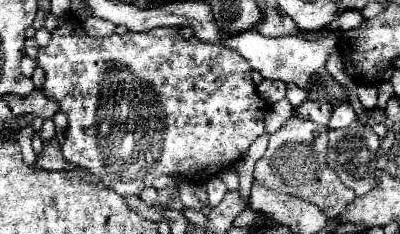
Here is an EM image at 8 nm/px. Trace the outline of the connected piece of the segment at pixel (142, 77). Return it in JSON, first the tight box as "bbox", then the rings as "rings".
{"bbox":[38,19,270,195],"rings":[[[74,19],[66,21],[64,25],[58,25],[52,31],[52,39],[46,47],[38,49],[38,65],[44,69],[46,73],[46,83],[44,83],[44,93],[48,99],[54,99],[60,109],[66,113],[68,117],[68,127],[64,131],[66,141],[62,143],[62,153],[64,159],[96,177],[102,179],[102,183],[106,187],[110,187],[112,191],[116,191],[118,195],[138,195],[144,187],[150,187],[152,179],[160,177],[160,175],[184,175],[187,180],[196,181],[196,179],[206,179],[204,181],[197,180],[197,184],[208,181],[210,177],[214,177],[216,173],[232,167],[244,153],[246,149],[264,133],[264,117],[270,109],[270,105],[258,97],[256,87],[252,83],[252,69],[250,65],[246,65],[244,57],[238,57],[238,53],[224,49],[222,45],[212,45],[212,43],[204,43],[196,37],[190,39],[182,39],[180,37],[180,29],[152,29],[146,33],[124,33],[124,35],[110,35],[110,37],[102,37],[102,39],[94,39],[90,35],[86,35],[86,31],[82,29],[82,25]]]}

